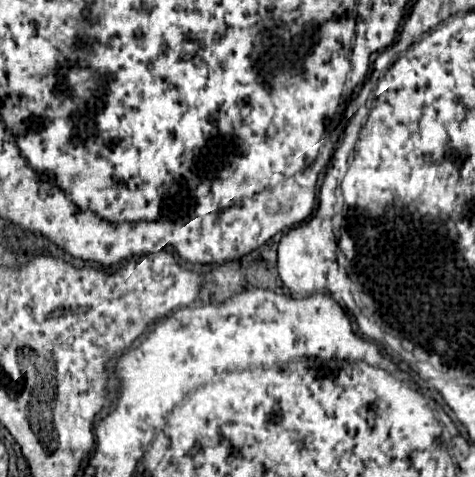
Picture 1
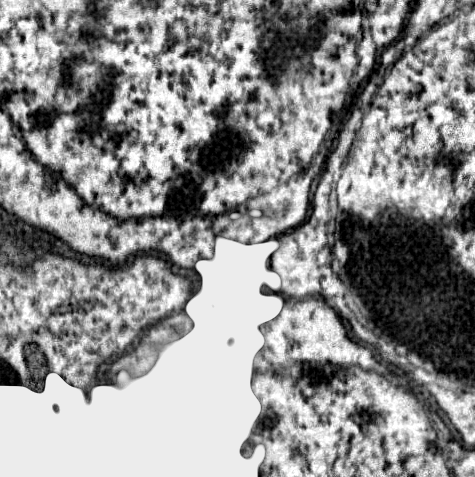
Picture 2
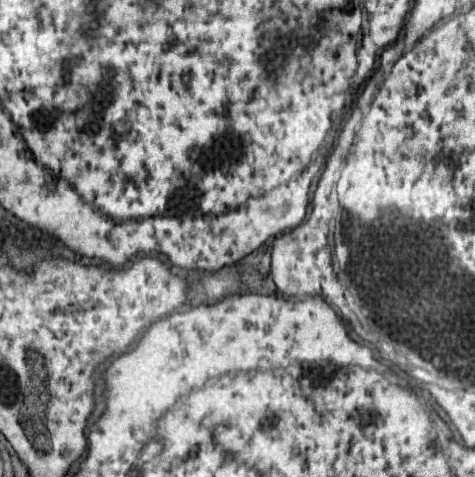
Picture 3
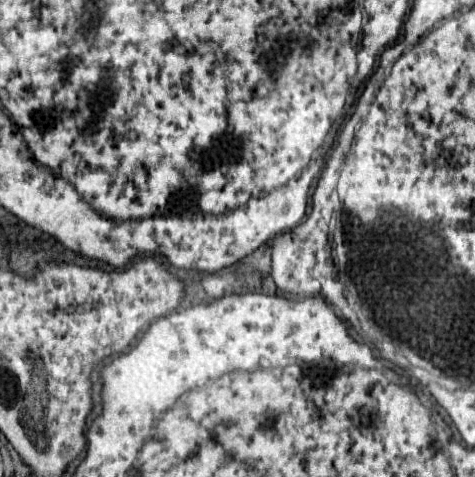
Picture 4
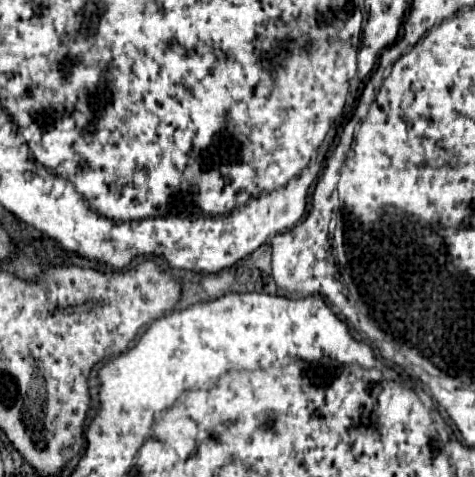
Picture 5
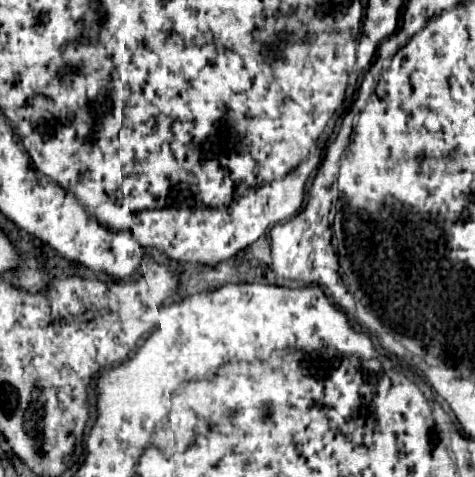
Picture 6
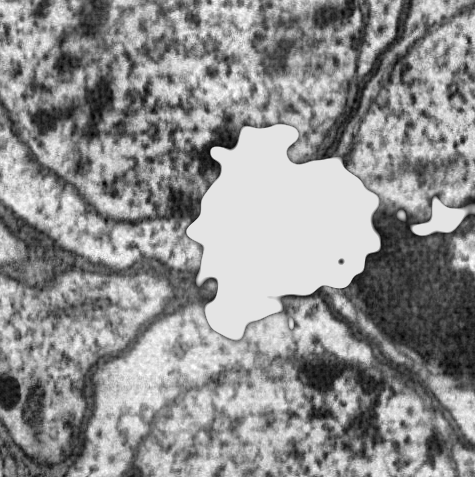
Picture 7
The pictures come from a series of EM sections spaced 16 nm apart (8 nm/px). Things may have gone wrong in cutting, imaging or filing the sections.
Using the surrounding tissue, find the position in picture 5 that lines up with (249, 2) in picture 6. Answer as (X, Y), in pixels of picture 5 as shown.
(250, 11)

